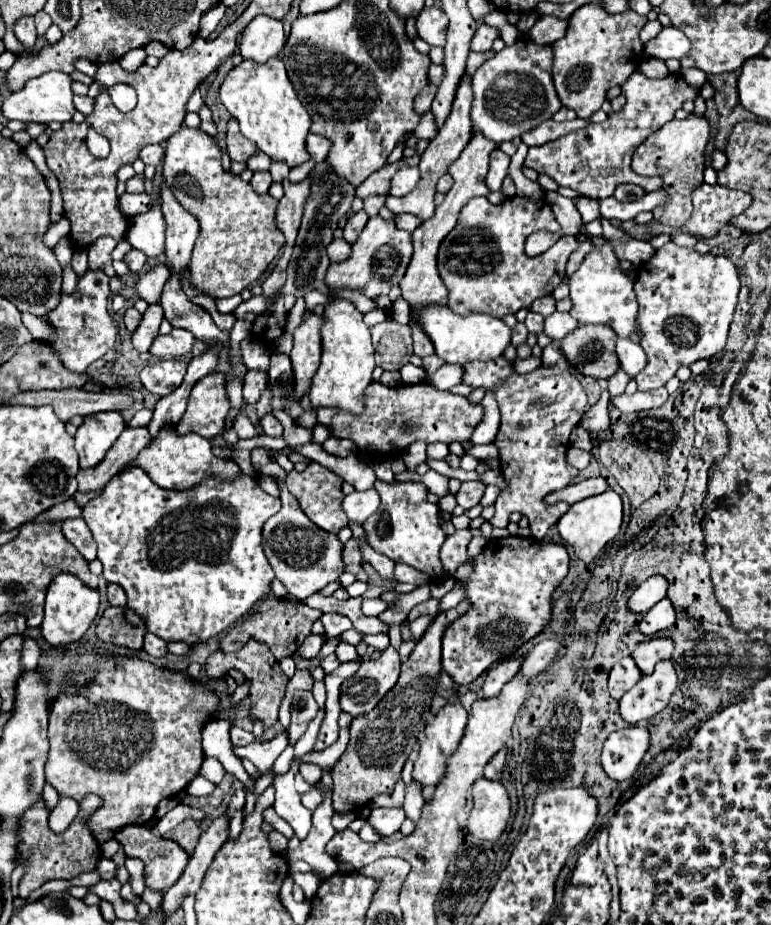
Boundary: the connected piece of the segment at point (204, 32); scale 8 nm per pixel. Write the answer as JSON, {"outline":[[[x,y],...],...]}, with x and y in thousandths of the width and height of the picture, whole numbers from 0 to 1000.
{"outline":[[[285,2],[285,4],[280,4],[275,11],[270,11],[259,22],[257,39],[270,41],[270,39],[280,32],[280,28],[283,28],[283,24],[288,22],[291,13],[293,13],[293,6],[291,6],[288,2]]]}

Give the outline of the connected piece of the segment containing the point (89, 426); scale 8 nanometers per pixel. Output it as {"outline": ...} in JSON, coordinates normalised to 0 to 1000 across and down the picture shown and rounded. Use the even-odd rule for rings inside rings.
{"outline":[[[119,448],[99,467],[104,506],[125,506],[161,465],[158,448]]]}

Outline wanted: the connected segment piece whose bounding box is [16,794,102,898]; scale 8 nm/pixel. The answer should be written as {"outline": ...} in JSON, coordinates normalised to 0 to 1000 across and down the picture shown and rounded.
{"outline":[[[125,858],[109,861],[109,865],[104,867],[104,876],[101,876],[99,884],[78,902],[67,899],[65,893],[62,893],[65,876],[62,876],[57,865],[49,865],[44,871],[39,871],[26,882],[26,893],[21,897],[21,904],[26,906],[23,908],[21,934],[34,934],[34,943],[31,943],[29,951],[26,951],[26,971],[34,971],[39,964],[49,962],[62,951],[93,951],[106,943],[125,941],[125,934],[132,928],[132,921],[130,921],[127,908],[122,906],[122,902],[117,899],[112,889],[130,871],[132,871],[130,861],[125,861]]]}

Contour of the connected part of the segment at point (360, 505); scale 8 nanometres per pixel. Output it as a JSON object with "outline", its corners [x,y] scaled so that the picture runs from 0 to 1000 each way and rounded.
{"outline":[[[485,528],[472,532],[459,530],[446,538],[446,554],[451,556],[454,562],[462,562],[462,564],[472,564],[480,556],[490,551],[490,547],[493,547],[493,536],[488,534]]]}

